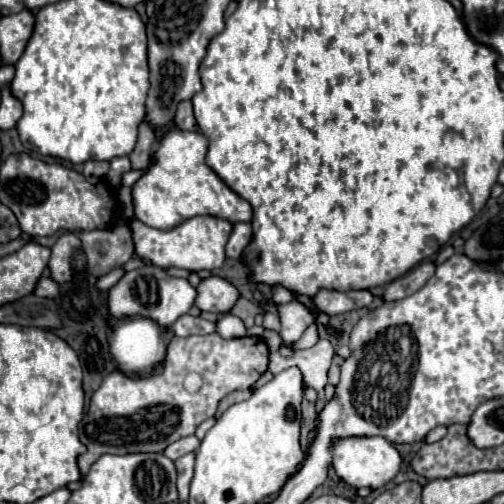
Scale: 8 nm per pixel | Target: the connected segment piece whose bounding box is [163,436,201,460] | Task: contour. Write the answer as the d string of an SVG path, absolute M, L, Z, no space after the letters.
M185 436L185 438L181 438L181 440L173 442L173 444L169 444L163 454L165 454L167 458L171 458L171 460L177 460L177 458L189 454L189 452L195 452L195 450L199 448L199 444L201 444L201 440L199 440L197 436Z

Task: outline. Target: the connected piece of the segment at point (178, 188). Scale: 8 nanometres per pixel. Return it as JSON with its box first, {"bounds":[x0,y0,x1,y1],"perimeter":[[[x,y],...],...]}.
{"bounds":[131,126,253,230],"perimeter":[[[171,126],[159,140],[157,150],[153,152],[153,162],[149,164],[149,168],[145,170],[145,174],[135,182],[135,186],[131,188],[131,196],[133,196],[133,216],[137,220],[141,220],[143,224],[151,226],[151,228],[161,228],[161,230],[169,230],[177,224],[181,224],[187,218],[193,216],[201,216],[201,214],[211,214],[211,216],[219,216],[229,220],[231,224],[235,222],[249,222],[253,212],[251,212],[251,204],[247,200],[243,200],[239,194],[235,194],[207,164],[205,164],[205,156],[207,156],[207,146],[209,140],[201,134],[201,132],[187,132],[181,130],[177,126]]]}

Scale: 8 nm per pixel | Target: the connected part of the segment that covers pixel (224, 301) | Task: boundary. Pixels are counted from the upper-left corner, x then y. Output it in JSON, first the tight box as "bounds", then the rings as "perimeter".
{"bounds":[195,276,239,312],"perimeter":[[[207,276],[197,286],[195,306],[205,312],[229,312],[239,298],[239,292],[221,276]]]}

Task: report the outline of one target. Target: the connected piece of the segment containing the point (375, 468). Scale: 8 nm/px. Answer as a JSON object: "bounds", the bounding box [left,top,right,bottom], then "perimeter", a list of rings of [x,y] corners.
{"bounds":[333,436,403,490],"perimeter":[[[381,436],[345,438],[345,440],[337,440],[335,448],[333,448],[333,468],[335,468],[337,476],[353,488],[377,490],[381,486],[387,486],[395,478],[395,474],[401,470],[401,462],[403,460],[401,460],[397,448]]]}

